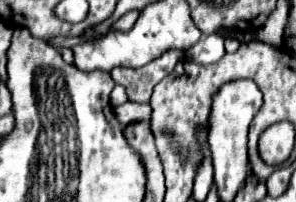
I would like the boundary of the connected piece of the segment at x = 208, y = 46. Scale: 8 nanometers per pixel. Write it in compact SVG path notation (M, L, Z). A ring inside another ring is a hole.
M219 34L211 36L201 36L201 40L187 50L187 58L197 62L197 64L215 64L225 56L225 40Z

